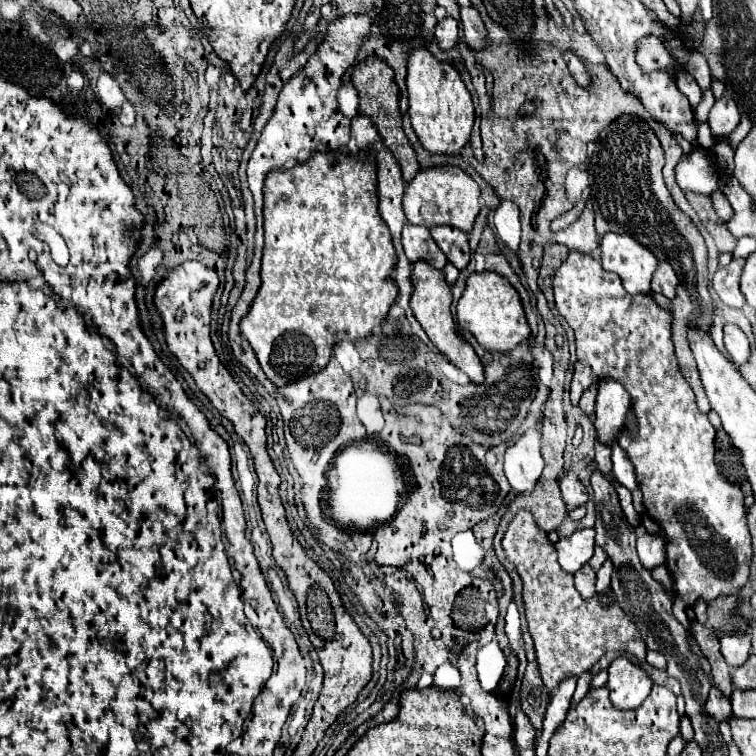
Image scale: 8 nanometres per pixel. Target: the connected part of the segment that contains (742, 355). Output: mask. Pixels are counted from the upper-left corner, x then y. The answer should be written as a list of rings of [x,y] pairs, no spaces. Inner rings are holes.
[[[725,325],[723,331],[725,331],[725,347],[731,353],[735,365],[747,363],[751,355],[751,347],[745,333],[737,325]]]

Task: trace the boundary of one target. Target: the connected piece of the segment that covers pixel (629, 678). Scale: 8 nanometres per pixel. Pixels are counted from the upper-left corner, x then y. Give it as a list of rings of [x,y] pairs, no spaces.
[[[617,657],[609,665],[607,687],[617,709],[637,709],[651,693],[653,681],[643,667],[629,661],[627,657]]]

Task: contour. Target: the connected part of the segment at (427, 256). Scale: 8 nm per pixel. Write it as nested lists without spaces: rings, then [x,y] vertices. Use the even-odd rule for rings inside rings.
[[[407,225],[403,229],[403,249],[407,253],[407,259],[411,263],[415,261],[427,261],[435,269],[443,269],[447,263],[447,257],[443,251],[435,245],[431,233],[427,227],[417,227],[417,225]]]

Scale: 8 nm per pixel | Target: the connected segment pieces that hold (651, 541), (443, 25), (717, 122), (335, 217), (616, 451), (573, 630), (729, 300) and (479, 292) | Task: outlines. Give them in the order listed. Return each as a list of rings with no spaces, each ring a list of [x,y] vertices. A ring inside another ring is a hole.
[[[641,533],[637,537],[637,555],[645,567],[657,567],[665,563],[665,543],[661,537],[651,533]]]
[[[445,17],[435,27],[435,37],[441,49],[451,49],[459,41],[459,23],[453,17]]]
[[[725,93],[721,99],[715,101],[711,113],[709,113],[709,125],[711,125],[711,133],[715,137],[721,135],[729,135],[737,125],[739,125],[739,107],[735,103],[735,99]]]
[[[329,151],[323,153],[319,157],[315,157],[317,153],[313,153],[309,161],[305,163],[297,163],[291,171],[271,171],[267,175],[263,193],[265,193],[265,249],[263,249],[263,265],[261,265],[261,279],[263,285],[253,301],[251,311],[247,313],[247,317],[243,317],[241,321],[241,331],[247,337],[247,341],[251,343],[253,351],[257,353],[259,365],[265,371],[265,375],[275,383],[275,385],[287,385],[299,377],[317,373],[319,369],[323,369],[329,363],[329,357],[333,353],[333,347],[339,341],[357,341],[367,337],[373,327],[377,327],[389,307],[393,305],[395,297],[397,297],[397,285],[391,279],[391,271],[397,263],[397,255],[391,243],[391,235],[387,233],[387,225],[383,225],[383,219],[379,217],[377,211],[377,173],[375,173],[375,153],[359,153],[359,155],[351,155],[351,153],[343,153],[343,151]]]
[[[617,441],[613,443],[613,473],[617,477],[617,481],[621,485],[625,485],[629,491],[635,491],[637,489],[637,481],[635,481],[635,471],[633,471],[633,465],[631,461],[627,461],[627,455],[623,453],[623,449],[619,449]]]
[[[519,511],[515,515],[503,537],[503,549],[523,579],[529,633],[535,641],[543,683],[549,691],[553,691],[565,677],[579,677],[589,671],[607,651],[625,651],[639,661],[645,661],[647,647],[645,641],[641,641],[641,633],[635,623],[621,611],[619,605],[615,605],[613,597],[611,605],[603,609],[597,597],[587,601],[579,595],[573,585],[573,575],[561,569],[555,545],[547,539],[547,533],[537,527],[529,511]]]
[[[733,259],[727,267],[719,269],[713,277],[713,289],[721,297],[721,301],[729,307],[743,307],[745,297],[739,289],[739,277],[743,271],[745,259]]]
[[[493,271],[469,275],[467,287],[457,305],[457,319],[463,329],[469,329],[475,335],[479,345],[495,351],[511,351],[519,343],[527,341],[531,333],[519,293],[505,277]]]

